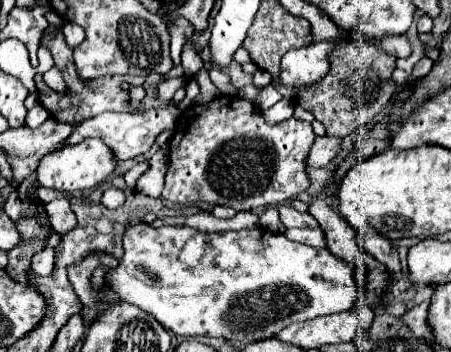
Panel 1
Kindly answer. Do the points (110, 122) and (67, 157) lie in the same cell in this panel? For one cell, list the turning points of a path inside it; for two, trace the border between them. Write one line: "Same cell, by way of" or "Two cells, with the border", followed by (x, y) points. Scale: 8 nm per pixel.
Two cells, with the border (64, 144), (76, 145), (85, 139), (99, 138), (106, 146), (110, 147), (117, 161)

